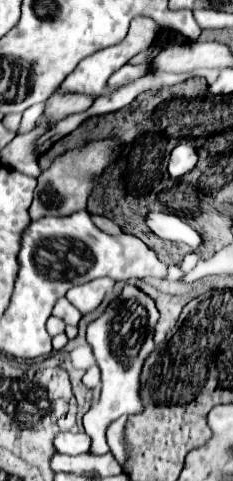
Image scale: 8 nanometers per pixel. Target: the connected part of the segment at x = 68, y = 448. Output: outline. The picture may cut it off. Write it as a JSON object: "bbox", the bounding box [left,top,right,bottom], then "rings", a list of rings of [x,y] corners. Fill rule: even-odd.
{"bbox":[55,432,91,454],"rings":[[[63,432],[55,438],[55,448],[61,454],[85,454],[91,448],[91,438],[85,432]]]}

